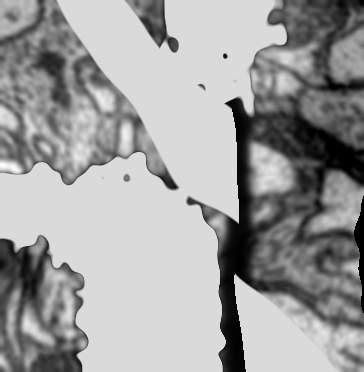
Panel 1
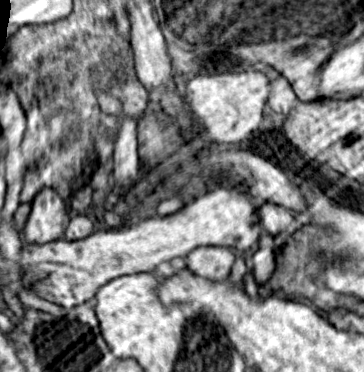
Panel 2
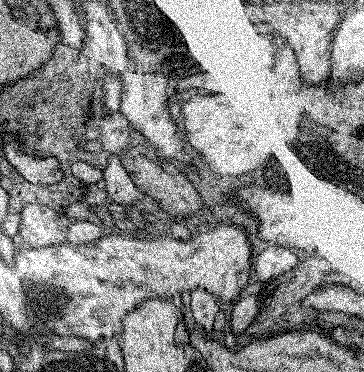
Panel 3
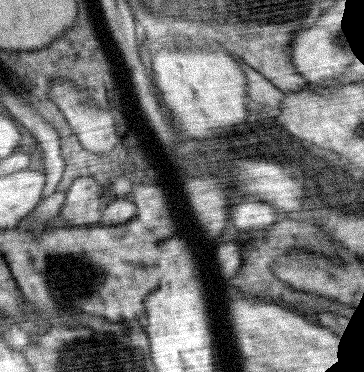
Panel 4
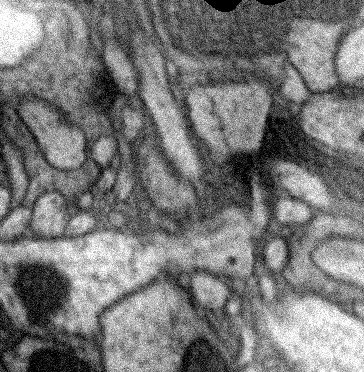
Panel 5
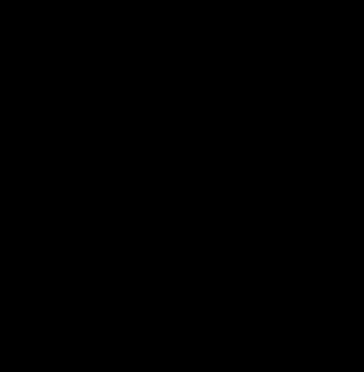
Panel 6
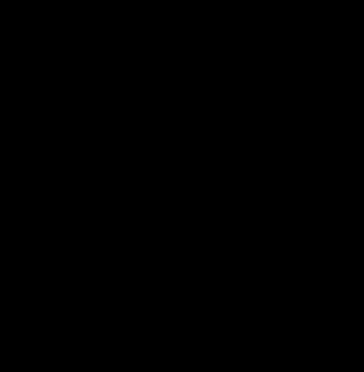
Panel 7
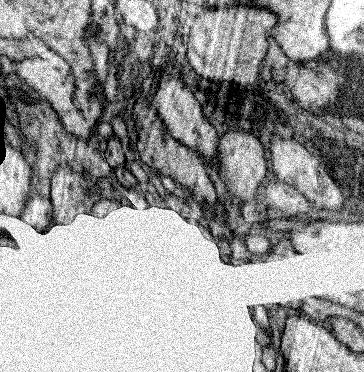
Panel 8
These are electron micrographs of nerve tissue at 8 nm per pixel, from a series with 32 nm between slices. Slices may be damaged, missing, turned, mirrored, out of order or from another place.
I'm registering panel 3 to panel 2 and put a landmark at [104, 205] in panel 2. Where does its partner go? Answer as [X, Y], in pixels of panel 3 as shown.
[107, 213]

